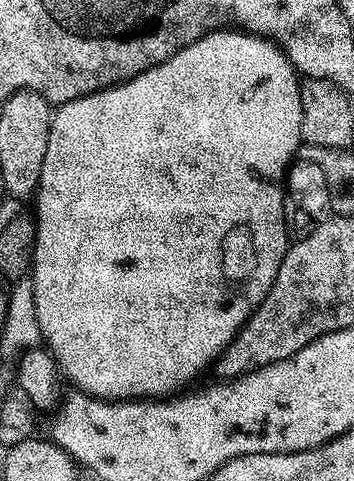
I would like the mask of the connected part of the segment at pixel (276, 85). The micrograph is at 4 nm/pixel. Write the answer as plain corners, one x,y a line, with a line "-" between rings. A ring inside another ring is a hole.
221,29
221,30
219,30
219,31
212,31
212,32
211,32
211,33
210,33
210,34
209,34
209,35
203,35
203,37
202,37
202,38
201,38
201,39
196,39
196,40
195,40
195,41
193,41
193,42
192,42
192,44
191,44
191,45
189,45
189,46
188,46
188,47
184,47
184,48
183,48
183,49
181,49
181,50
180,50
180,52
178,52
178,53
177,53
177,54
176,54
176,55
175,55
175,56
174,56
174,57
170,57
170,58
169,58
169,59
167,59
167,60
166,60
166,61
165,61
165,62
164,62
164,63
163,63
163,64
162,64
162,65
158,65
158,66
157,66
157,67
155,67
155,68
154,68
154,69
150,69
150,70
149,70
149,71
147,71
147,72
146,72
146,73
142,73
142,74
141,74
141,75
139,75
139,76
138,76
138,77
134,77
134,78
133,78
133,79
128,79
128,80
126,80
126,81
125,81
125,82
124,82
124,83
119,83
119,85
118,85
118,86
116,86
116,87
107,87
107,89
106,89
106,90
105,90
105,91
99,91
99,92
98,92
98,93
90,93
90,94
89,94
89,95
87,95
87,96
86,96
86,97
78,97
78,98
77,98
77,99
75,99
75,100
74,100
74,101
70,101
70,102
69,102
69,103
61,103
61,104
59,104
59,106
57,106
57,107
56,107
56,108
55,108
55,111
54,111
54,114
53,114
53,116
52,116
52,124
51,124
51,125
50,125
50,133
49,133
49,134
48,134
48,144
47,144
47,145
46,145
46,157
45,157
45,158
44,158
44,160
43,160
43,161
42,161
42,173
41,173
41,174
40,174
40,186
39,186
39,187
37,187
37,188
36,188
36,193
35,193
35,196
34,196
34,204
35,204
35,203
36,203
36,211
35,211
35,210
34,210
34,218
35,218
35,220
36,220
36,248
35,248
35,249
34,249
34,257
33,257
33,258
32,258
32,270
31,270
31,272
30,272
30,278
31,278
31,281
32,281
32,284
33,284
33,285
34,285
34,313
38,313
38,329
39,329
39,330
40,330
40,337
41,337
41,340
42,340
42,343
43,343
43,346
44,346
44,347
45,347
45,348
47,348
47,350
49,350
49,351
51,351
51,353
52,353
52,355
53,355
53,356
54,356
54,358
55,358
55,359
56,359
56,366
57,366
57,368
58,368
58,370
59,370
59,372
60,372
60,374
61,374
61,376
63,376
63,378
64,378
64,379
65,379
65,380
67,380
67,382
68,382
68,379
69,379
69,381
70,381
70,382
72,382
72,383
73,383
73,384
72,384
72,385
71,385
71,386
72,386
72,387
73,387
73,388
75,388
75,390
78,390
78,391
84,391
84,392
86,392
86,393
87,393
87,395
92,395
92,396
94,396
94,397
95,397
95,399
111,399
111,400
113,400
113,401
160,401
160,400
163,400
163,399
164,399
164,398
165,398
165,397
172,397
172,396
175,396
175,395
176,395
176,394
177,394
177,392
179,392
179,391
176,391
176,390
178,390
178,389
179,389
179,387
184,387
184,386
186,386
186,385
187,385
187,383
188,383
188,382
190,382
190,381
191,381
191,379
196,379
196,378
198,378
198,377
199,377
199,375
200,375
200,374
202,374
202,373
203,373
203,371
204,371
204,370
206,370
206,369
207,369
207,367
208,367
208,370
209,370
209,368
211,368
211,367
212,367
212,366
213,366
213,364
215,364
215,362
216,362
216,360
217,360
217,359
219,359
219,358
220,358
220,356
221,356
221,355
223,355
223,353
224,353
224,351
225,351
225,350
227,350
227,348
228,348
228,346
230,346
230,345
231,345
231,344
232,344
232,339
233,339
233,337
234,337
234,336
236,336
236,334
238,334
238,332
239,332
239,331
241,331
241,330
242,330
242,329
243,329
243,327
244,327
244,326
245,326
245,325
247,325
247,324
248,324
248,318
250,318
250,317
251,317
251,316
252,316
252,315
253,315
253,314
254,314
254,313
255,313
255,311
256,311
256,306
258,306
258,304
260,304
260,302
262,302
262,300
264,300
264,298
265,298
265,297
266,297
266,293
270,293
270,289
271,289
271,288
272,288
272,286
273,286
273,285
274,285
274,277
278,277
278,269
279,269
279,268
280,268
280,266
281,266
281,265
282,265
282,261
283,261
283,260
284,260
284,254
285,254
285,253
286,253
286,252
288,252
288,248
289,248
289,246
290,246
290,238
289,238
289,239
288,239
288,227
287,227
287,225
286,225
286,224
284,224
284,203
285,203
285,205
286,205
286,186
285,186
285,176
286,176
286,175
287,175
287,173
288,173
288,169
289,169
289,167
290,167
290,166
292,166
292,164
293,164
293,162
294,162
294,160
295,160
295,159
296,159
296,158
297,158
297,155
298,155
298,152
296,152
296,150
298,150
298,149
299,149
299,147
302,147
302,136
301,136
301,134
300,134
300,130
301,130
301,129
302,129
302,93
301,93
301,92
300,92
300,88
301,88
301,84
302,84
302,79
301,79
301,76
300,76
300,75
299,75
299,74
298,74
298,72
297,72
297,70
296,70
296,66
295,66
295,65
294,65
294,64
292,64
292,63
291,63
291,62
290,62
290,61
289,61
289,59
288,59
288,54
287,54
287,53
286,53
286,52
285,52
285,51
283,51
283,49
281,49
281,48
280,48
280,47
278,47
278,46
276,46
276,44
275,44
275,43
273,43
273,42
272,42
272,40
270,40
270,39
263,39
263,38
262,38
262,36
261,36
261,35
250,35
250,34
248,34
248,32
247,32
247,31
245,31
245,30
243,30
243,29

